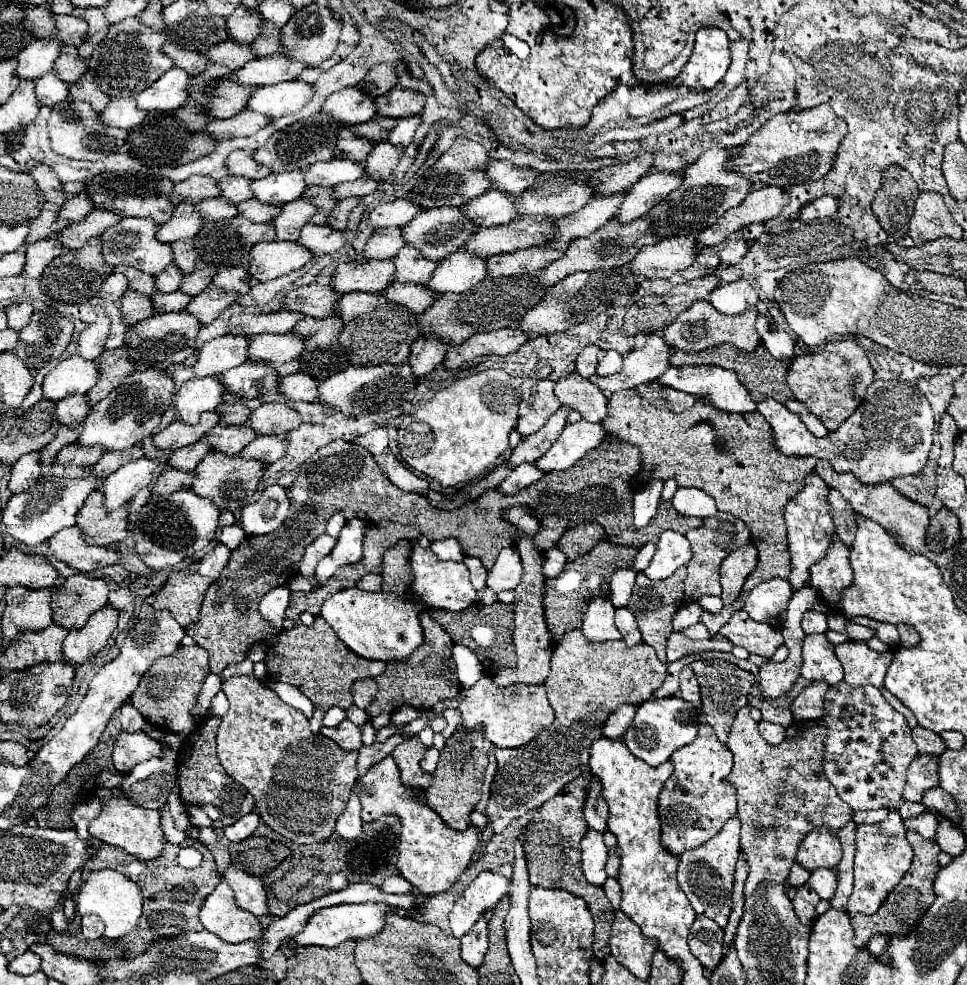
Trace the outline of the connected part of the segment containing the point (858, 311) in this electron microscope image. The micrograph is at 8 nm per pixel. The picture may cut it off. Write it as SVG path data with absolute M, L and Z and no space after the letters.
M857 257L835 259L827 263L811 263L795 273L783 277L775 289L775 301L779 303L785 321L807 347L817 347L833 341L833 337L865 335L883 347L891 347L911 357L911 341L899 341L883 329L883 313L895 305L895 297L903 297L903 291L889 285L889 281L875 269L861 263Z

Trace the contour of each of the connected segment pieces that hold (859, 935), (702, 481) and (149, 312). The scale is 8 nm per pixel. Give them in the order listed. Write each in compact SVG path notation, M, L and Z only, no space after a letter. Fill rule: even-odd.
M909 831L907 833L907 841L913 847L913 863L911 869L905 873L905 877L901 879L901 883L891 891L891 895L883 901L883 905L879 907L879 911L871 917L867 915L851 915L851 925L855 929L855 945L865 947L869 937L875 933L881 933L885 937L889 935L907 935L909 931L915 929L915 925L921 921L923 913L927 907L931 907L931 903L935 901L935 893L933 893L933 879L935 873L939 871L939 863L937 863L937 855L939 855L939 845L931 839L921 837L919 833Z
M635 389L613 393L609 399L609 417L601 423L603 429L615 437L621 437L641 449L641 473L635 479L635 487L641 489L647 481L667 481L675 477L679 487L697 487L715 499L719 511L727 511L747 523L753 545L757 549L757 565L747 577L741 595L731 605L724 606L717 615L703 611L701 623L705 623L711 636L719 633L733 611L743 609L743 599L749 591L773 577L788 579L791 557L787 553L787 529L783 521L783 505L803 489L803 477L815 469L816 457L789 457L783 455L773 441L771 425L757 413L719 413L711 409L707 401L697 403L683 411L671 413L647 403Z
M131 289L123 295L123 301L119 301L119 307L121 307L123 319L129 321L131 325L135 325L141 319L149 319L149 317L157 315L157 311L153 309L151 297L137 293L137 291L131 291Z

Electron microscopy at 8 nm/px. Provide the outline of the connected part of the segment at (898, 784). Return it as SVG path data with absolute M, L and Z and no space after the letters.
M845 681L831 685L825 695L825 715L829 733L825 741L825 775L839 797L851 809L897 809L903 797L907 767L917 757L917 745L901 713L897 713L871 685L851 689Z

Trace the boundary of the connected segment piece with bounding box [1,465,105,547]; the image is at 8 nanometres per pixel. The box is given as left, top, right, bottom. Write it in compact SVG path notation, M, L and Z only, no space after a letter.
M45 465L43 477L27 493L13 495L7 507L1 511L5 531L19 539L23 545L39 545L55 535L63 527L73 527L79 509L89 493L97 491L105 483L105 477L91 473L91 467L81 465Z

